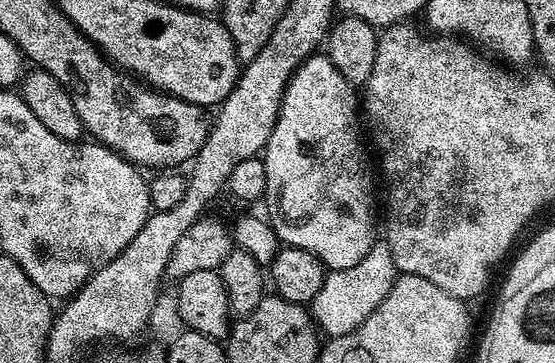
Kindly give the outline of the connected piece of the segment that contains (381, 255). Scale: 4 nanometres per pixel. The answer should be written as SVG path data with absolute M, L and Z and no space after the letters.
M387 243L372 245L366 259L362 259L362 263L354 263L354 267L325 272L322 291L318 291L310 303L310 312L317 330L328 339L350 335L350 331L366 323L378 303L390 295L390 287L394 287L397 276L394 255L390 255Z

